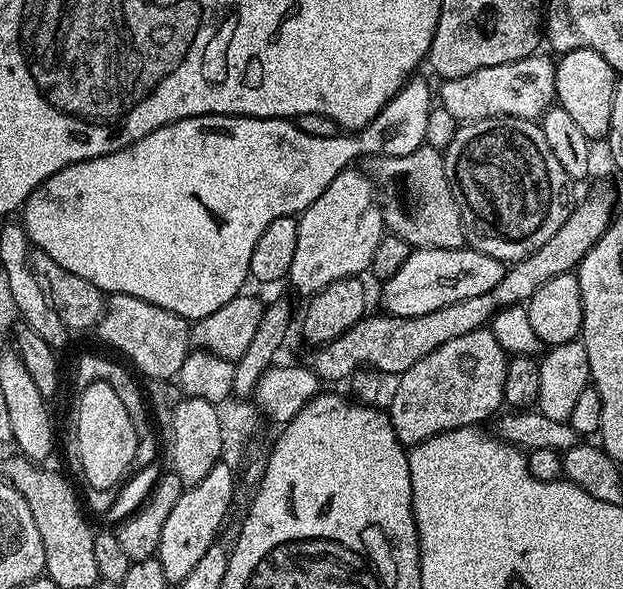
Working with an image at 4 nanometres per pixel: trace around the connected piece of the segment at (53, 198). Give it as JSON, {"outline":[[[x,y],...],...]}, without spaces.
{"outline":[[[420,75],[413,76],[394,96],[378,111],[378,115],[364,129],[357,129],[347,135],[335,137],[315,137],[306,135],[296,126],[295,120],[283,117],[226,117],[223,113],[211,113],[190,119],[178,119],[166,127],[158,127],[158,131],[150,131],[138,143],[125,149],[114,151],[110,155],[95,157],[89,161],[76,161],[67,165],[62,171],[50,175],[44,184],[29,195],[22,206],[22,224],[28,233],[29,242],[35,248],[44,249],[58,267],[66,267],[66,271],[74,271],[74,275],[82,275],[94,287],[98,287],[106,295],[121,293],[142,299],[146,303],[154,303],[171,313],[195,323],[201,321],[206,315],[218,311],[230,299],[241,296],[244,280],[249,280],[248,264],[250,255],[254,255],[254,243],[258,243],[262,231],[274,223],[276,217],[296,217],[334,183],[334,179],[342,170],[349,168],[359,157],[367,158],[369,155],[378,157],[397,157],[410,155],[410,151],[418,151],[426,144],[426,122],[430,119],[430,111],[434,108],[434,89],[431,89]]]}

